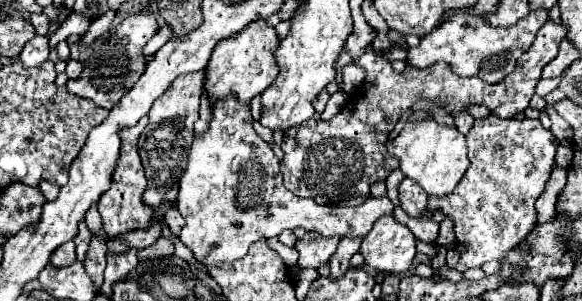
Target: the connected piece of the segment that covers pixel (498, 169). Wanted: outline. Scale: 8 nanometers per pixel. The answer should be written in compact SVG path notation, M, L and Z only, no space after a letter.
M494 115L474 121L468 133L468 171L451 194L428 198L428 211L440 209L454 217L456 251L460 253L458 271L480 267L486 261L502 257L502 253L524 241L534 229L534 201L550 179L556 147L558 139L540 121L500 119Z

